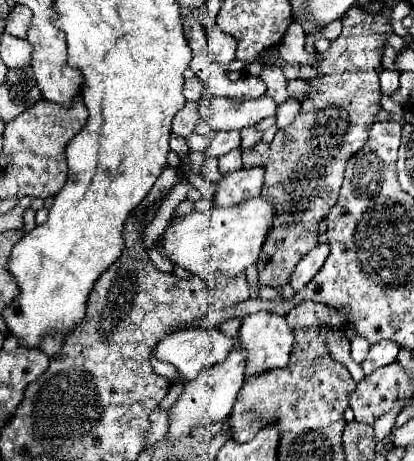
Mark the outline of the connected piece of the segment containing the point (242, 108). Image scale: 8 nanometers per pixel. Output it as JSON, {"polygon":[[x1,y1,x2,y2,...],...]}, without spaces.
{"polygon":[[268,95,250,101,232,101,224,97,202,97,198,101,198,113,208,121,212,131,240,131,254,127,260,119,274,117,276,111,278,103]]}

